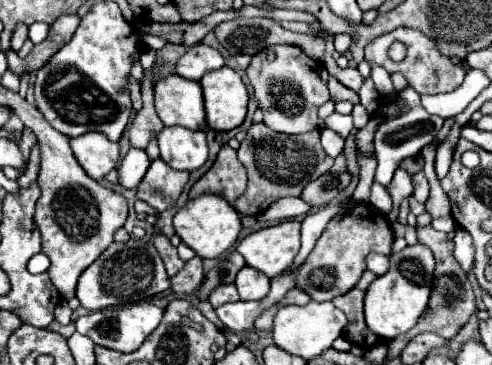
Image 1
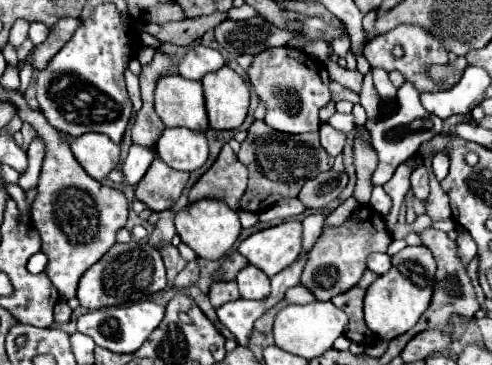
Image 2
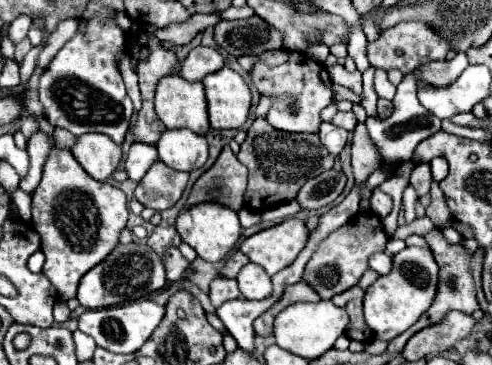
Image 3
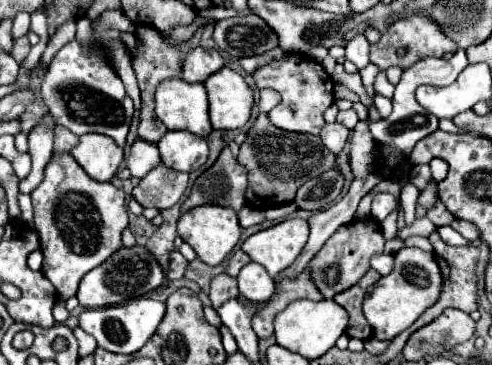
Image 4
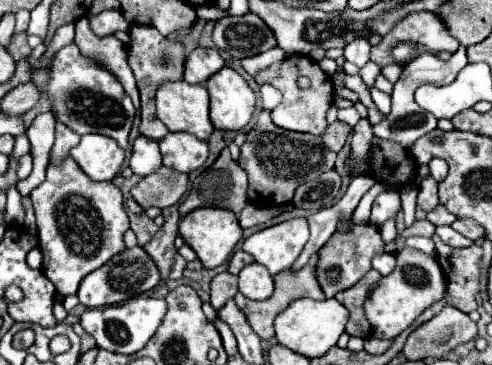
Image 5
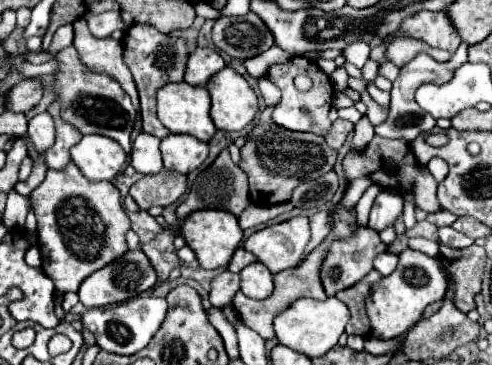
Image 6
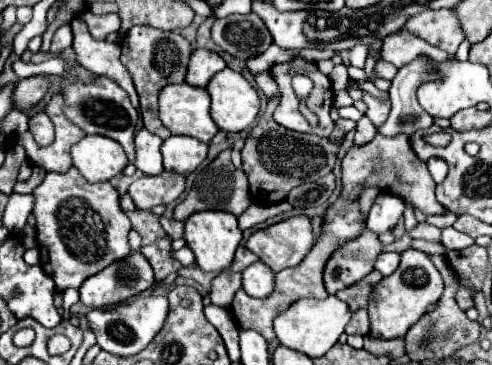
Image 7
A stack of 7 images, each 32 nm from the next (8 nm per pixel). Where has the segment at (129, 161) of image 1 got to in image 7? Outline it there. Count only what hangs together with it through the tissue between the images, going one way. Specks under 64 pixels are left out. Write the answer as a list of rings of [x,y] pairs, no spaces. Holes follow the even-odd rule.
[[[142,128],[136,134],[136,162],[134,162],[134,166],[138,170],[142,170],[144,174],[164,172],[162,154],[160,154],[162,142],[164,142],[162,138],[156,138],[156,134],[146,132],[146,128]]]

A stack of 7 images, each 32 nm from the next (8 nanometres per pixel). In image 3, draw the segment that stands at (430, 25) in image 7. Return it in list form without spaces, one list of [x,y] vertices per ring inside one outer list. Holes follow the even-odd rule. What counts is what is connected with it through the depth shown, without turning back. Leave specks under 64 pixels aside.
[[[410,20],[384,30],[376,42],[368,44],[368,60],[374,68],[382,68],[382,70],[398,68],[404,74],[408,74],[426,60],[444,60],[450,50],[452,44],[448,44],[448,40],[444,40],[432,26],[422,24],[420,20]],[[396,50],[402,50],[402,54],[396,54]]]

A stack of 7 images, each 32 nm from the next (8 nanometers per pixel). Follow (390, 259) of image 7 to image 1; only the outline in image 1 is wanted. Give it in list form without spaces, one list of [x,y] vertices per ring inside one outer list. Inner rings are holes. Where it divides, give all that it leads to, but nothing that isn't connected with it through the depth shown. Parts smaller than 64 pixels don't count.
[[[370,254],[370,256],[366,258],[366,266],[368,266],[368,270],[374,272],[376,276],[382,276],[382,274],[386,274],[388,268],[390,268],[390,258],[384,256],[384,254]]]

